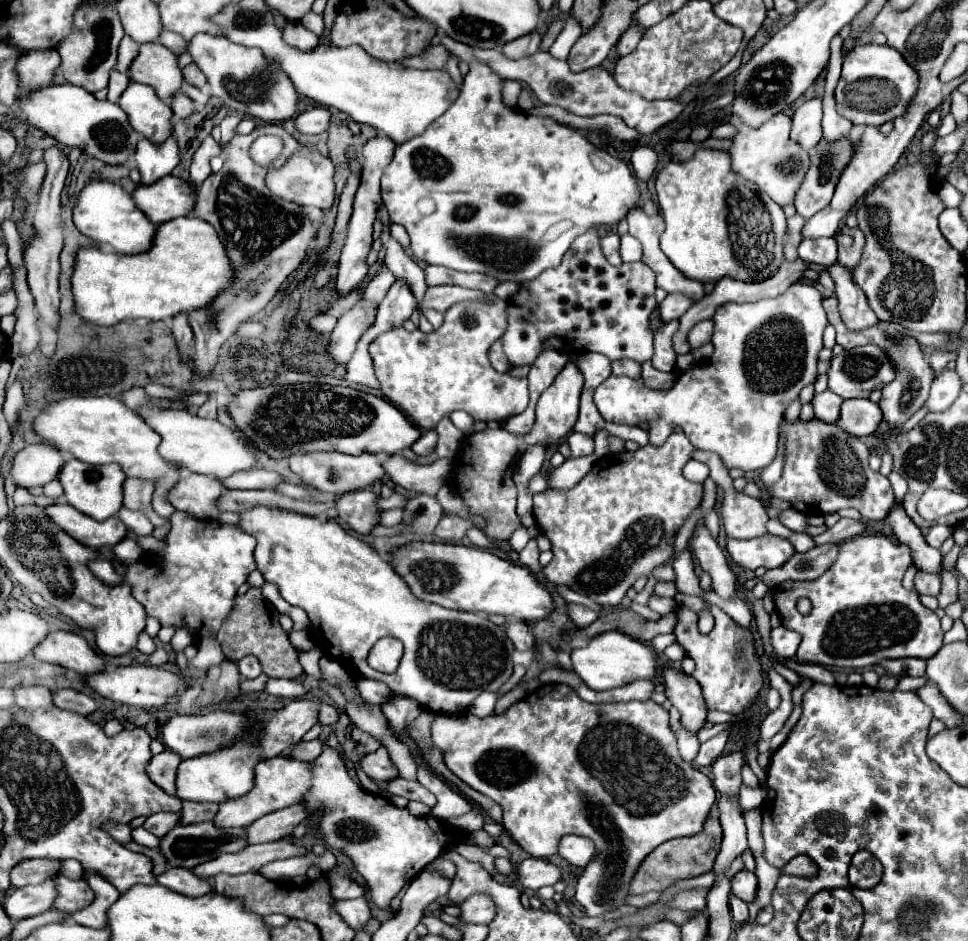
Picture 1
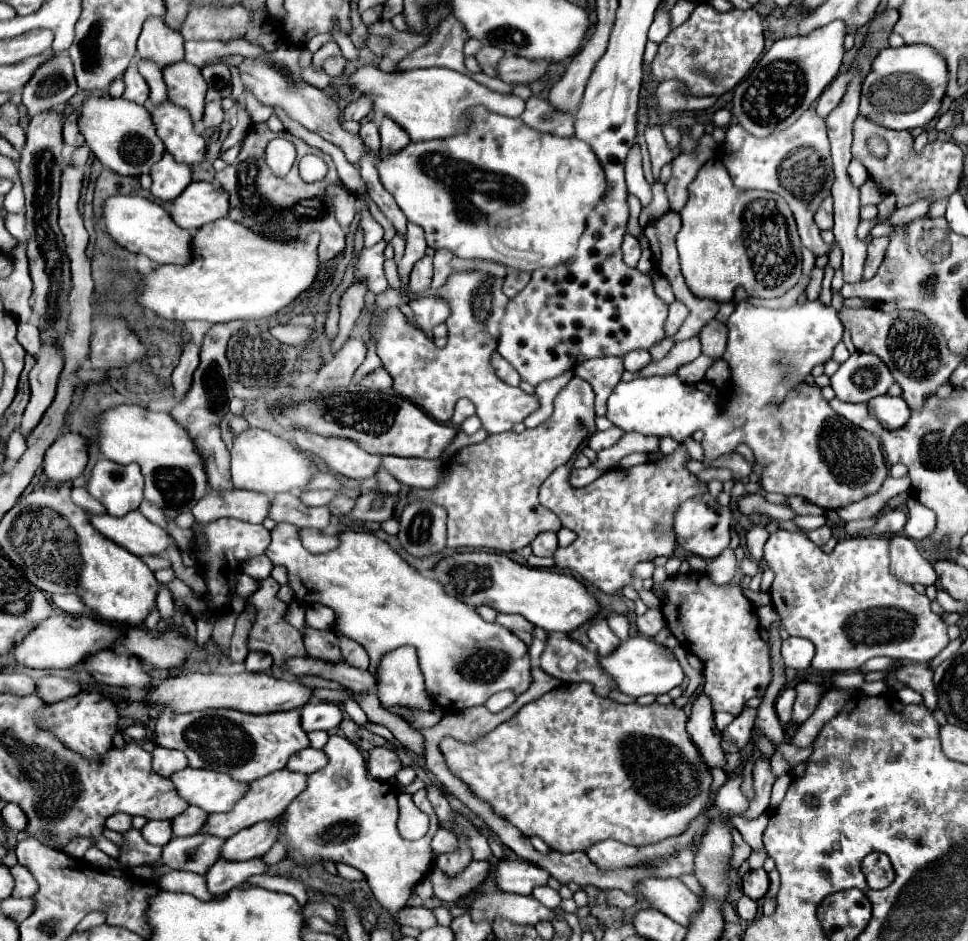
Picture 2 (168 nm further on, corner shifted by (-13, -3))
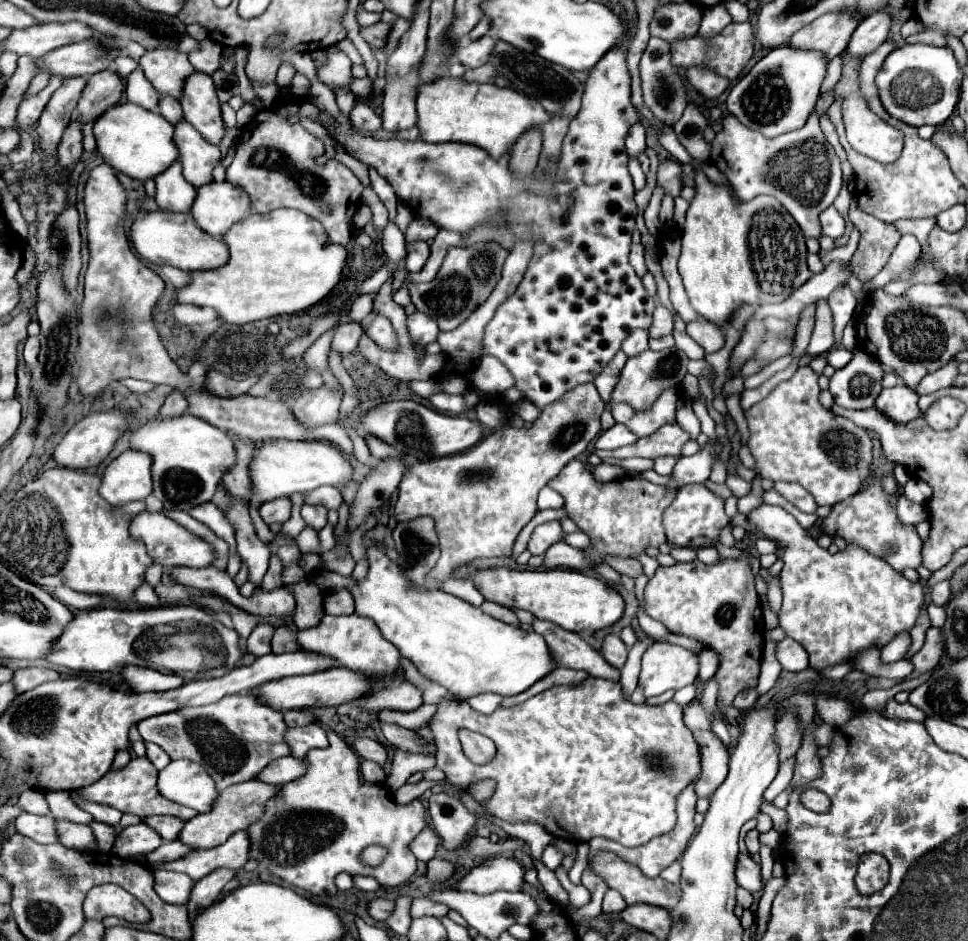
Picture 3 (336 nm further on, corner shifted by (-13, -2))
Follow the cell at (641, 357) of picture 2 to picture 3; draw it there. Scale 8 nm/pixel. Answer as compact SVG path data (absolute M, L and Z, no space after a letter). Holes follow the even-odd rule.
M637 328L637 330L633 330L627 338L625 338L625 342L623 342L623 352L627 354L627 356L637 356L639 352L643 352L643 350L647 350L649 346L647 346L647 332L645 330L641 330L641 328Z

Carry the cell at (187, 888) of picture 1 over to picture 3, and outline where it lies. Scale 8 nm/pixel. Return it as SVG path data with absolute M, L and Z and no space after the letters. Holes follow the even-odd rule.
M153 870L155 878L155 892L167 904L187 904L189 888L193 888L193 880L179 872L167 870Z

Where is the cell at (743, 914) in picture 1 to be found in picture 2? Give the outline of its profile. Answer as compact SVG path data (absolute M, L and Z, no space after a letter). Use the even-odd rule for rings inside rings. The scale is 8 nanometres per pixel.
M745 895L739 899L739 903L737 903L737 915L743 921L753 921L757 917L757 911L759 911L759 907L757 907L757 903L753 899L749 899Z

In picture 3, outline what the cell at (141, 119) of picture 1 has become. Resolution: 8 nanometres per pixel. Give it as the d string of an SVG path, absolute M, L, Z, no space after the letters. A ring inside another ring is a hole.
M189 122L175 126L175 144L181 152L183 176L195 188L213 182L213 168L221 162L221 150L209 144Z

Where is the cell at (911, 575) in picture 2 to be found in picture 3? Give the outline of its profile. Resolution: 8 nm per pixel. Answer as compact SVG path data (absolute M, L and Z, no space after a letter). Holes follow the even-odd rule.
M871 476L857 494L849 496L847 500L835 504L831 508L831 514L821 520L821 532L835 538L843 538L847 544L855 544L863 550L867 550L873 556L879 556L895 570L905 568L917 568L921 564L921 538L915 530L915 526L903 524L895 510L895 500L883 490L883 484L877 476Z

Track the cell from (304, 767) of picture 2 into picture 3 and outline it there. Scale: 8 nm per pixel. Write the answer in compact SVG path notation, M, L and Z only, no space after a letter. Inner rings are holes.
M285 756L285 758L273 760L271 764L267 764L255 776L255 780L265 782L265 784L287 784L287 782L291 782L303 774L305 774L305 762L297 760L293 756Z

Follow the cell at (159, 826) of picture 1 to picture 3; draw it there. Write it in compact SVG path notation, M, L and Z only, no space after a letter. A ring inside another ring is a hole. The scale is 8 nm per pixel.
M145 824L125 826L117 834L117 840L113 844L113 854L119 858L137 858L153 852L155 848L161 846L161 842L163 840L157 836L157 832L153 832Z

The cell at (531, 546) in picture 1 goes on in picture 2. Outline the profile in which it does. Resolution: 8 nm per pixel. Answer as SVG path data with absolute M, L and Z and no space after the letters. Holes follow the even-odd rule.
M541 533L535 537L531 547L533 547L533 555L539 555L539 557L553 555L557 551L557 535L555 533Z

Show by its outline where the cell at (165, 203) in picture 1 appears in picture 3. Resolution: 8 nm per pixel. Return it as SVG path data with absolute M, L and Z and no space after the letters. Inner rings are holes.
M213 182L197 190L191 214L201 230L211 236L223 236L233 224L251 214L251 200L241 186Z

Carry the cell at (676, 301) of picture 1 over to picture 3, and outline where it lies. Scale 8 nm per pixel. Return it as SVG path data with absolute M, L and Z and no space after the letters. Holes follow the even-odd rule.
M657 306L653 312L653 322L649 326L649 338L661 338L671 334L673 330L673 314L665 306Z

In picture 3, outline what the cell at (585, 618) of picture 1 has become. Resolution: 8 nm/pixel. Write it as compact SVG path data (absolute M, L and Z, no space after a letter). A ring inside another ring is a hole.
M611 634L611 636L605 638L605 642L603 642L603 658L615 668L619 668L619 670L623 668L625 660L627 660L627 646L621 642L619 636Z

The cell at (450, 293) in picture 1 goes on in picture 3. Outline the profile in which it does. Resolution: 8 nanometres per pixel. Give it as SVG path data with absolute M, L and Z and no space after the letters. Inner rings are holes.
M415 312L407 318L407 330L409 330L411 342L417 348L423 348L423 346L435 342L437 334L439 334L437 322L431 316L425 316L423 312Z

